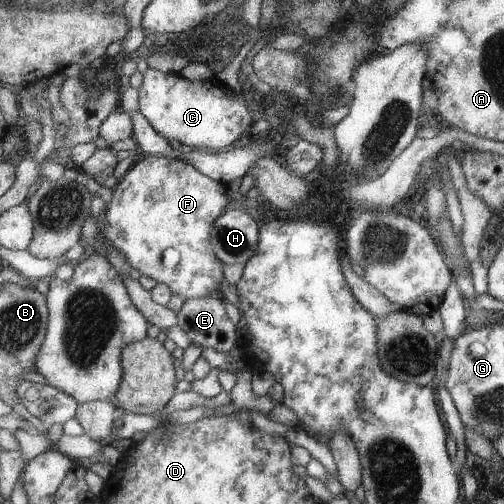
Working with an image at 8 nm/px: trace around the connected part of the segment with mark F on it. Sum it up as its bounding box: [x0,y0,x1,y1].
[85,155,227,300]

